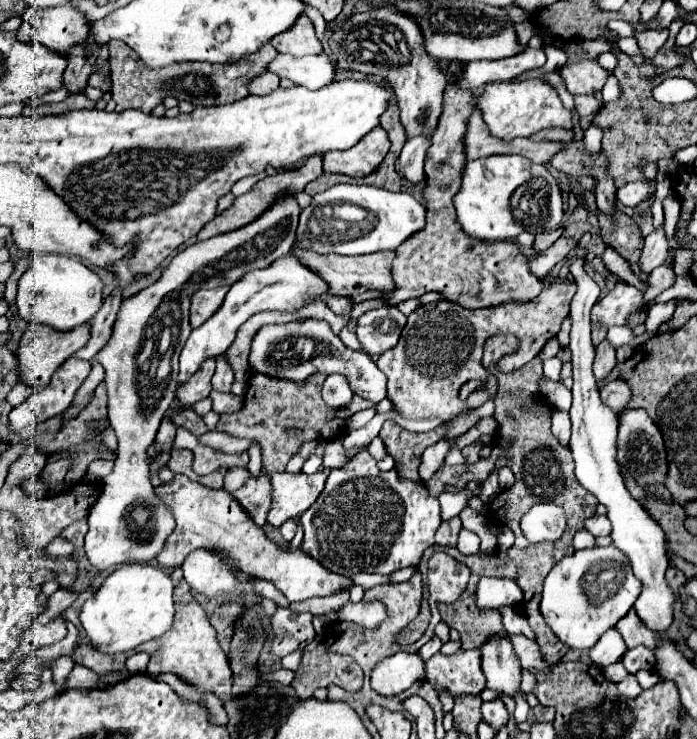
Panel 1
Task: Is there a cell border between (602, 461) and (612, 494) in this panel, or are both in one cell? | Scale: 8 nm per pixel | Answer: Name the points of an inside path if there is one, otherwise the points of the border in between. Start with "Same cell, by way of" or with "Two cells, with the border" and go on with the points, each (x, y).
Same cell, by way of (608, 478)

